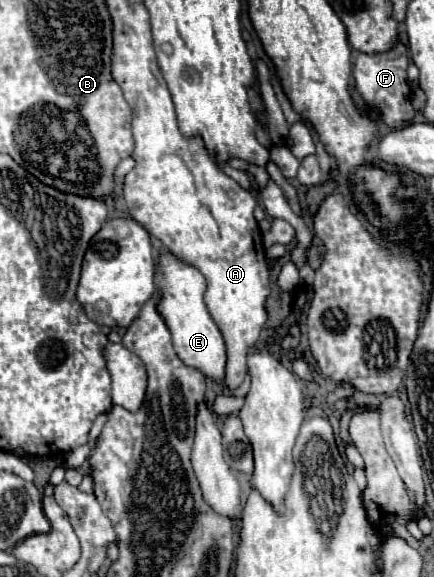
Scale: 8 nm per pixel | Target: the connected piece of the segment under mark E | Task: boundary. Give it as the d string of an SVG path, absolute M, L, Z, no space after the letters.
M160 255L160 273L154 281L162 295L158 309L172 333L178 357L186 365L204 373L208 379L222 383L226 377L226 343L202 299L206 291L204 275L196 267L176 259L174 255Z

